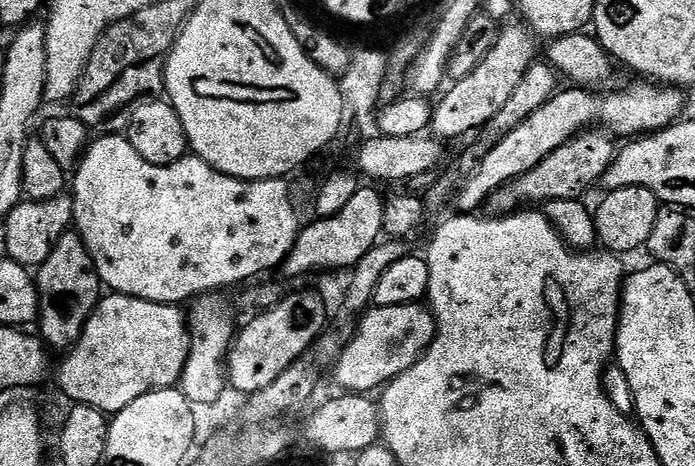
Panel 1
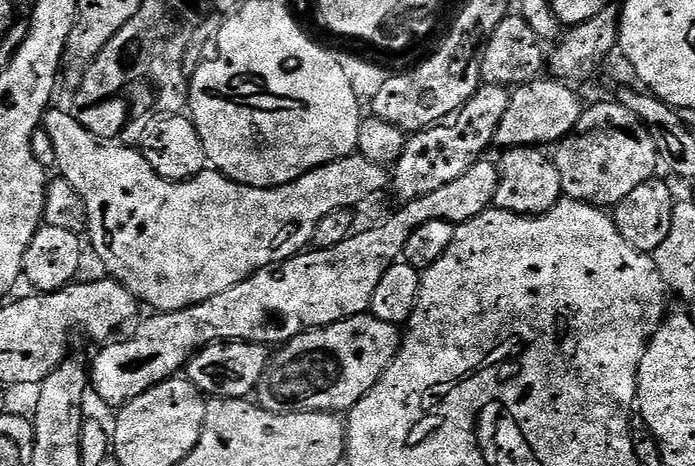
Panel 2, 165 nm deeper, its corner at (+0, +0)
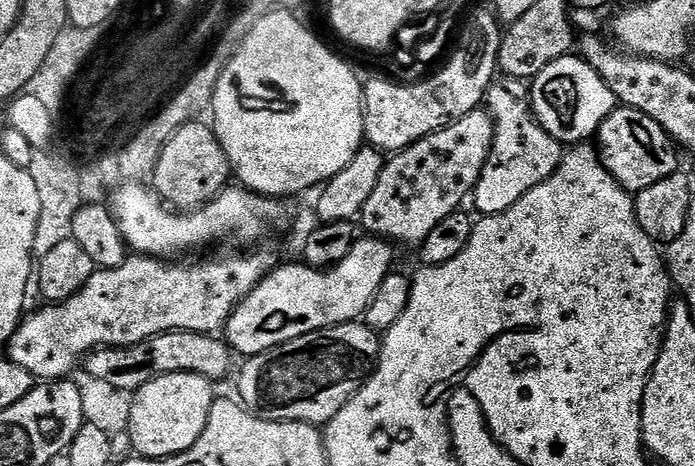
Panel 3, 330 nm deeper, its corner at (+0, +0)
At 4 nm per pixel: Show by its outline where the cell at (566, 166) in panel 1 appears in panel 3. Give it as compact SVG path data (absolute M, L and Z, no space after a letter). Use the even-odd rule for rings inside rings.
M616 107L606 122L602 122L594 140L604 168L630 193L646 190L646 186L654 186L654 182L662 182L662 178L670 178L670 174L678 171L677 145L668 132L642 110Z

